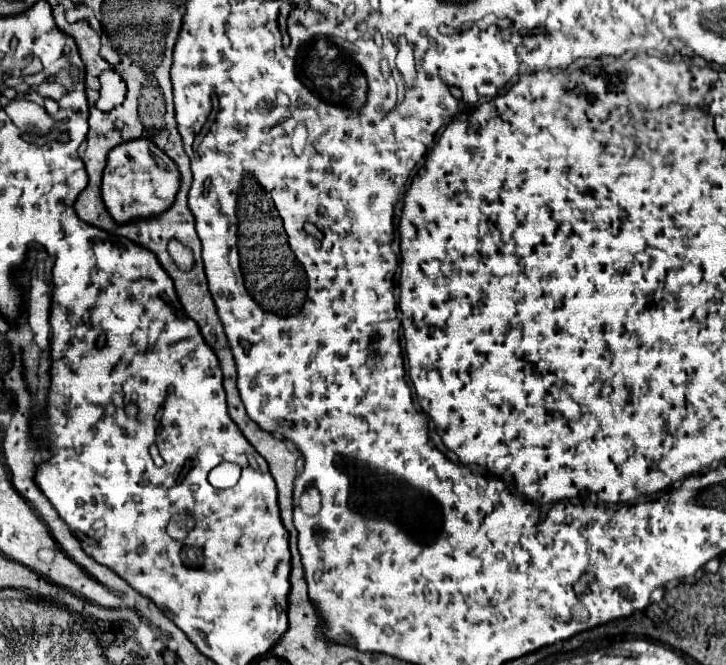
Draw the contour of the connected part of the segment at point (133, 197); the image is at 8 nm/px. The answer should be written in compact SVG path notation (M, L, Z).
M148 139L122 143L110 151L102 179L102 197L116 223L128 223L146 215L160 215L178 193L180 173L176 163Z

